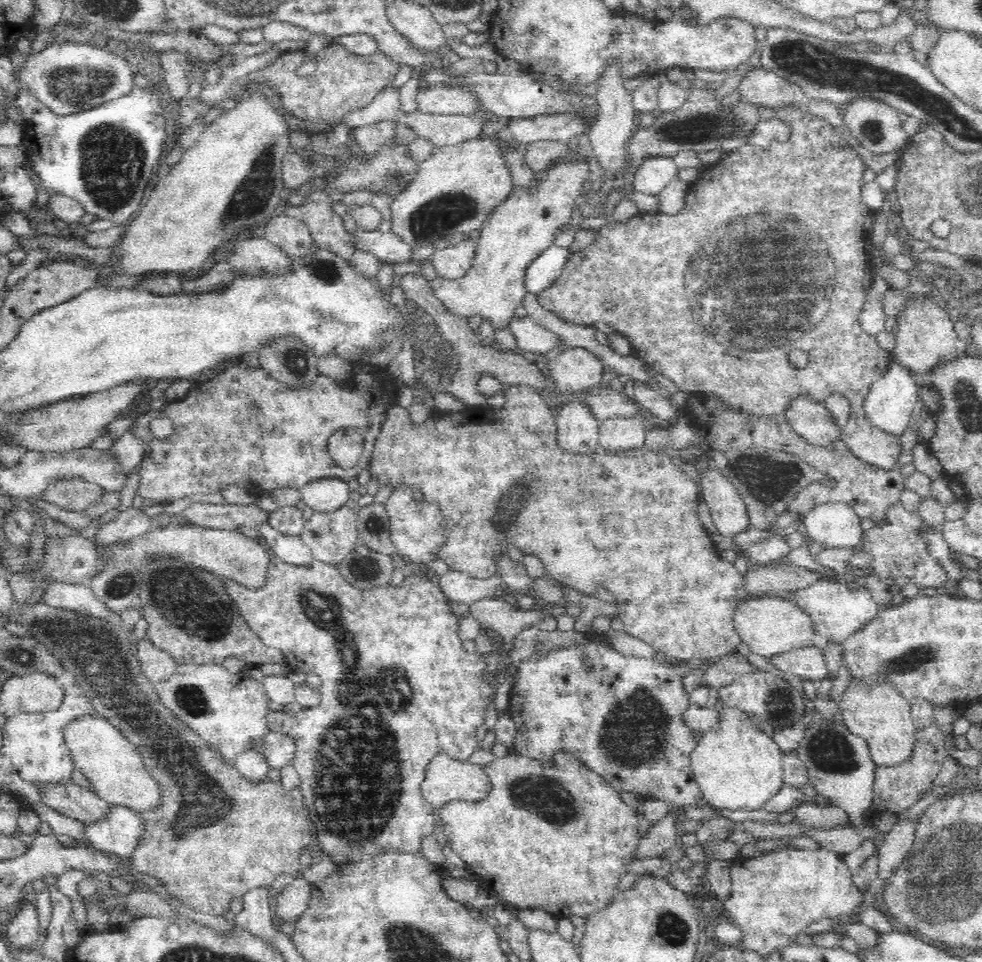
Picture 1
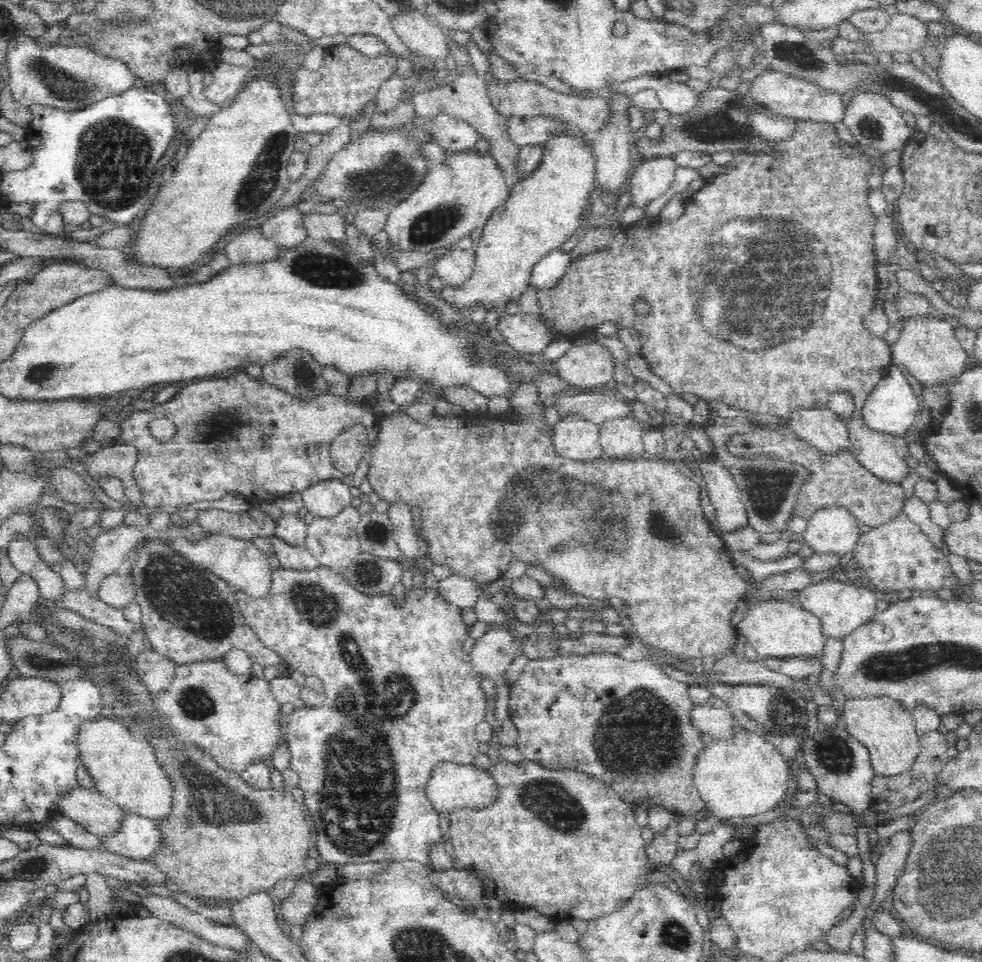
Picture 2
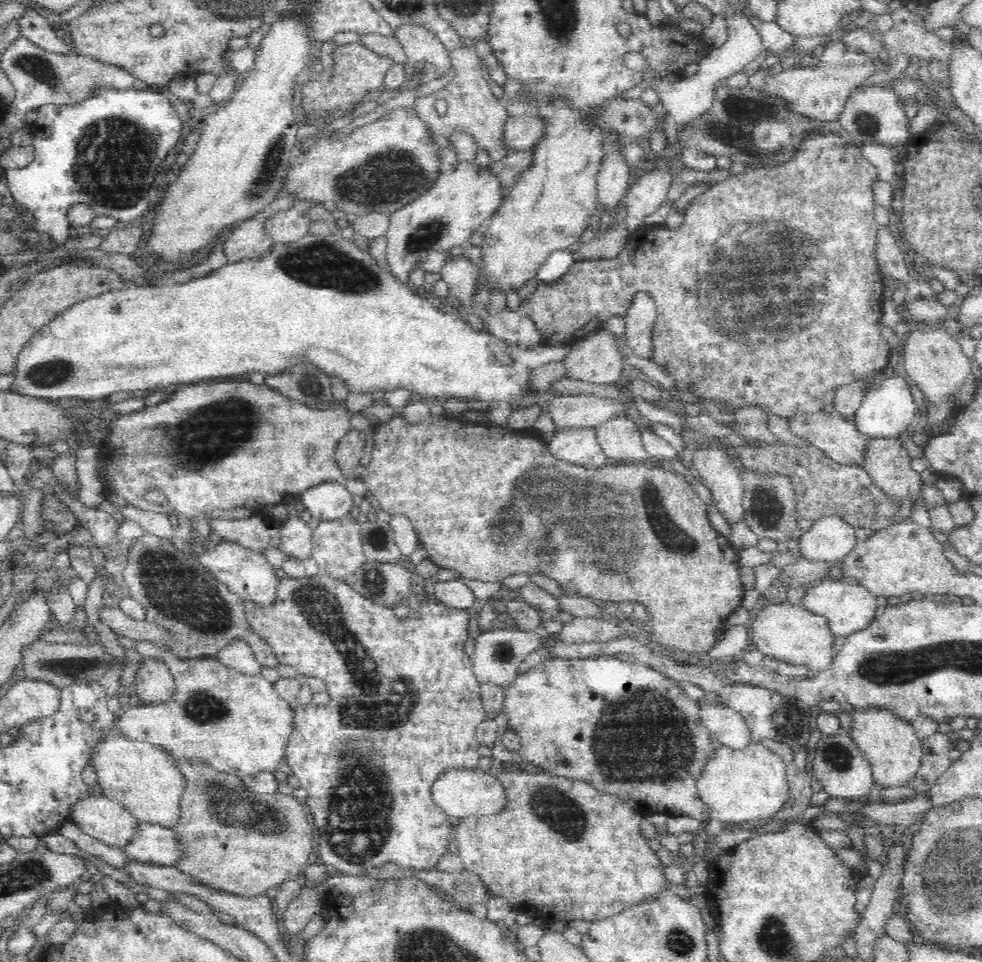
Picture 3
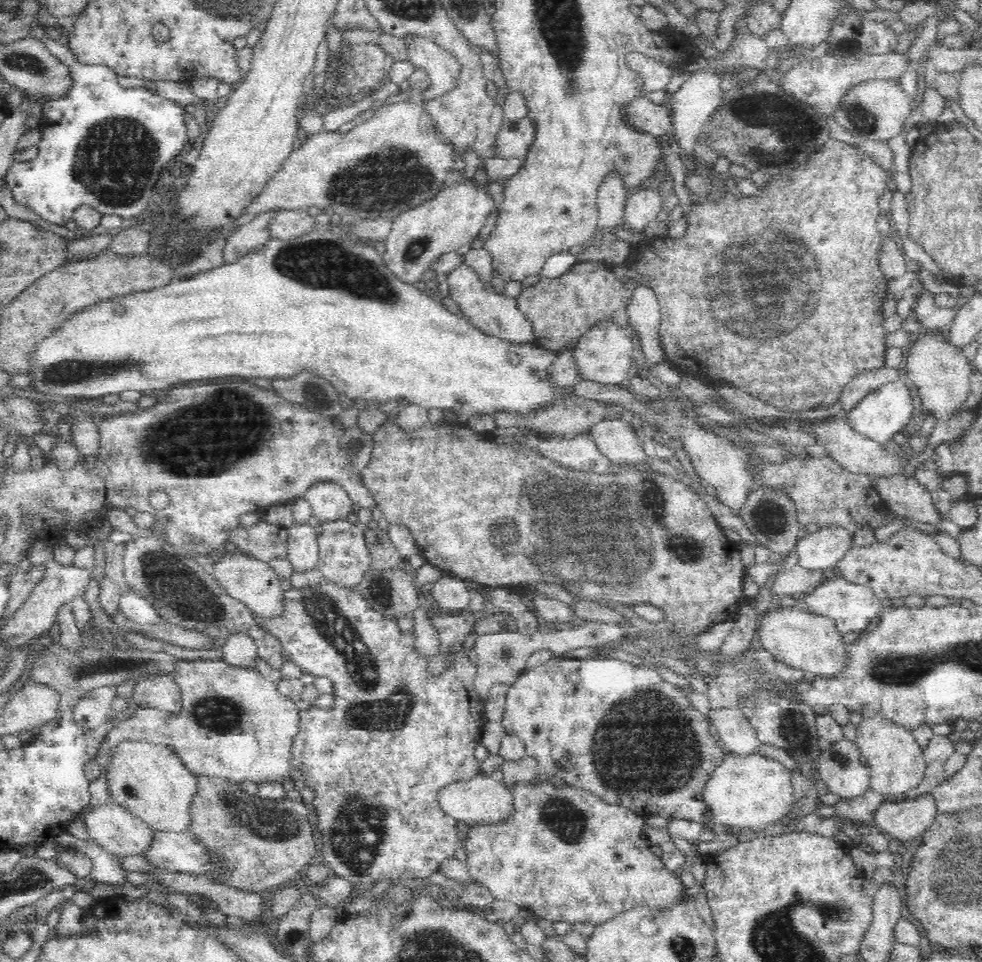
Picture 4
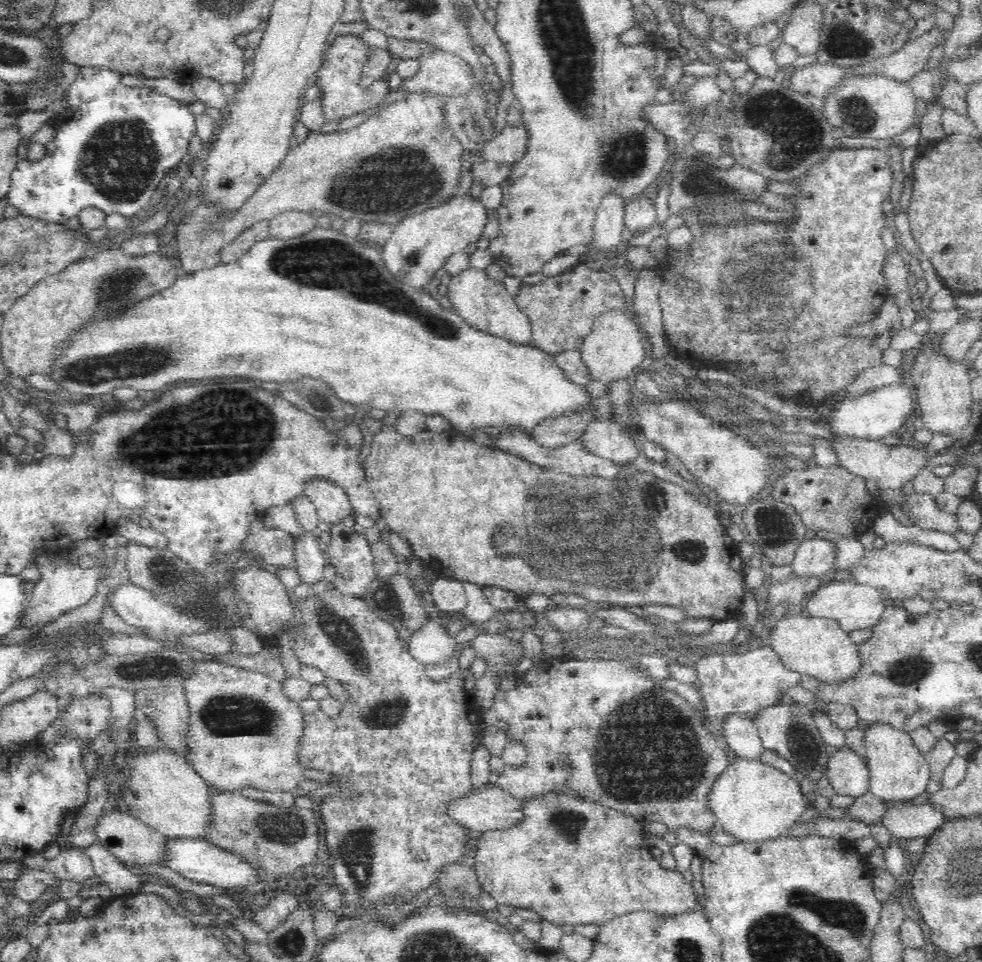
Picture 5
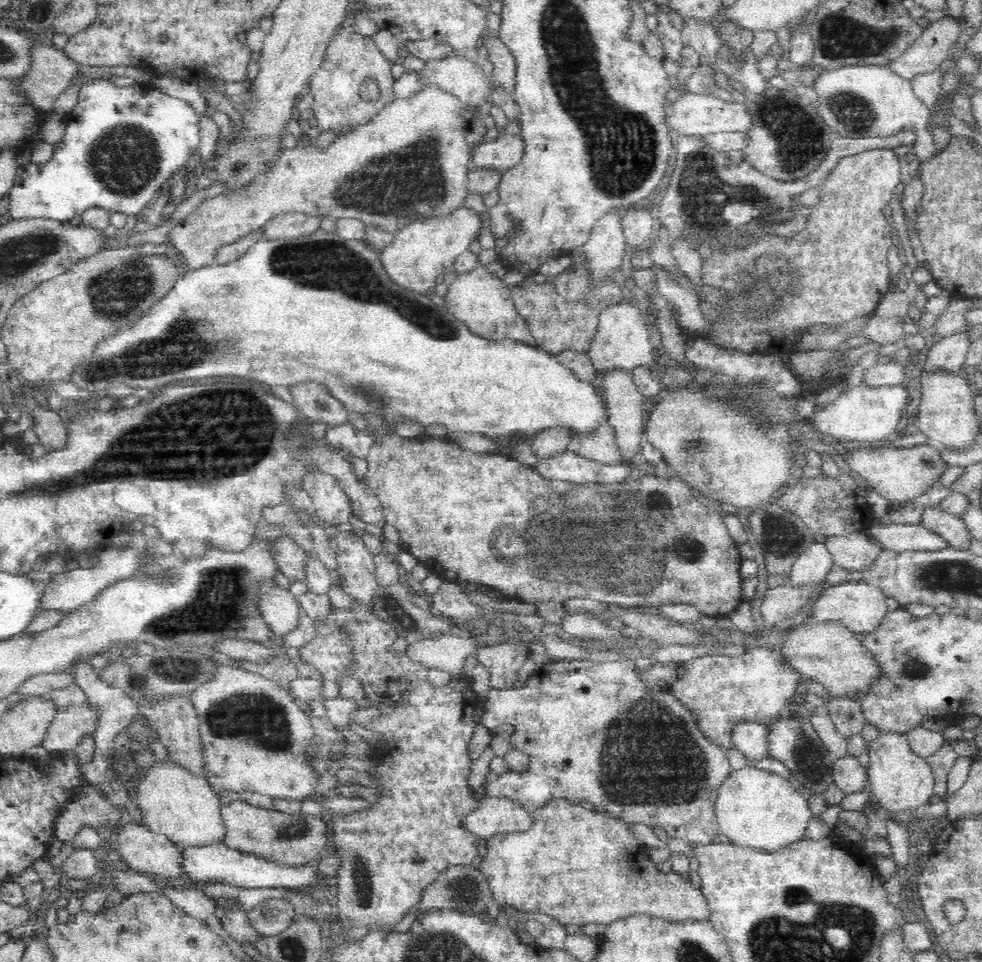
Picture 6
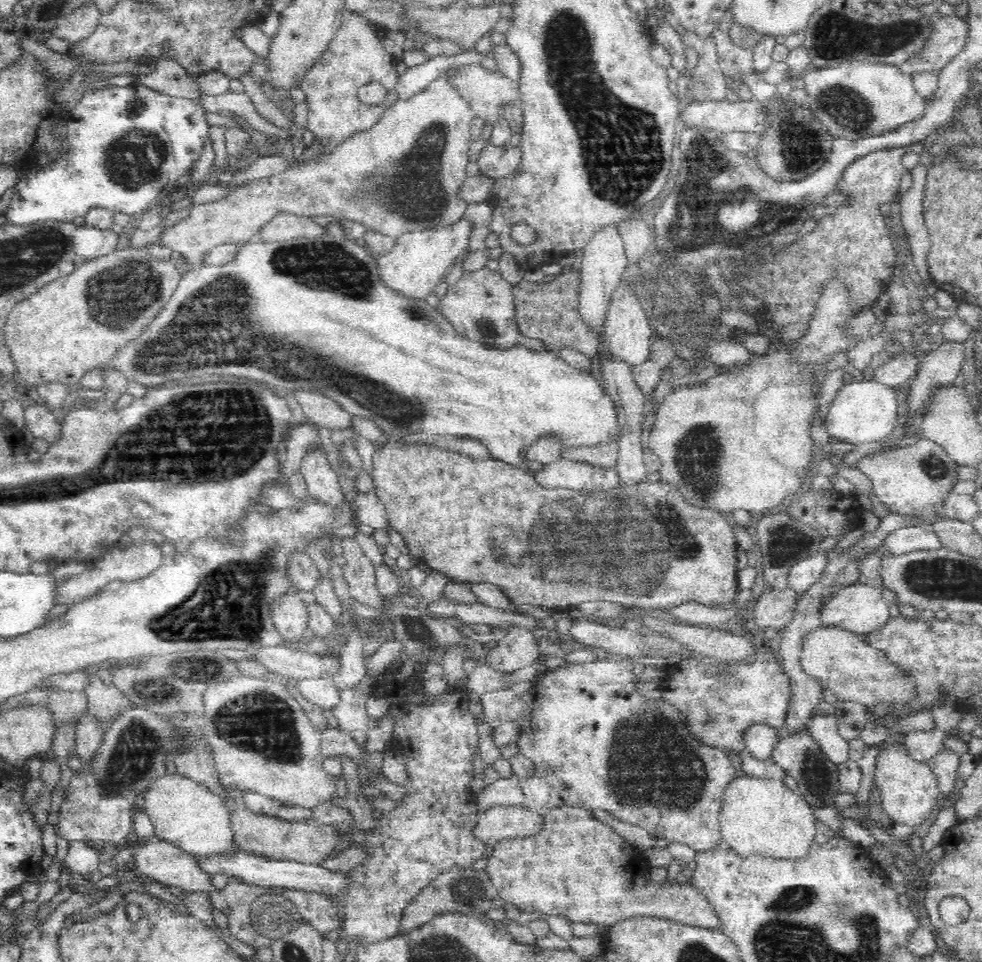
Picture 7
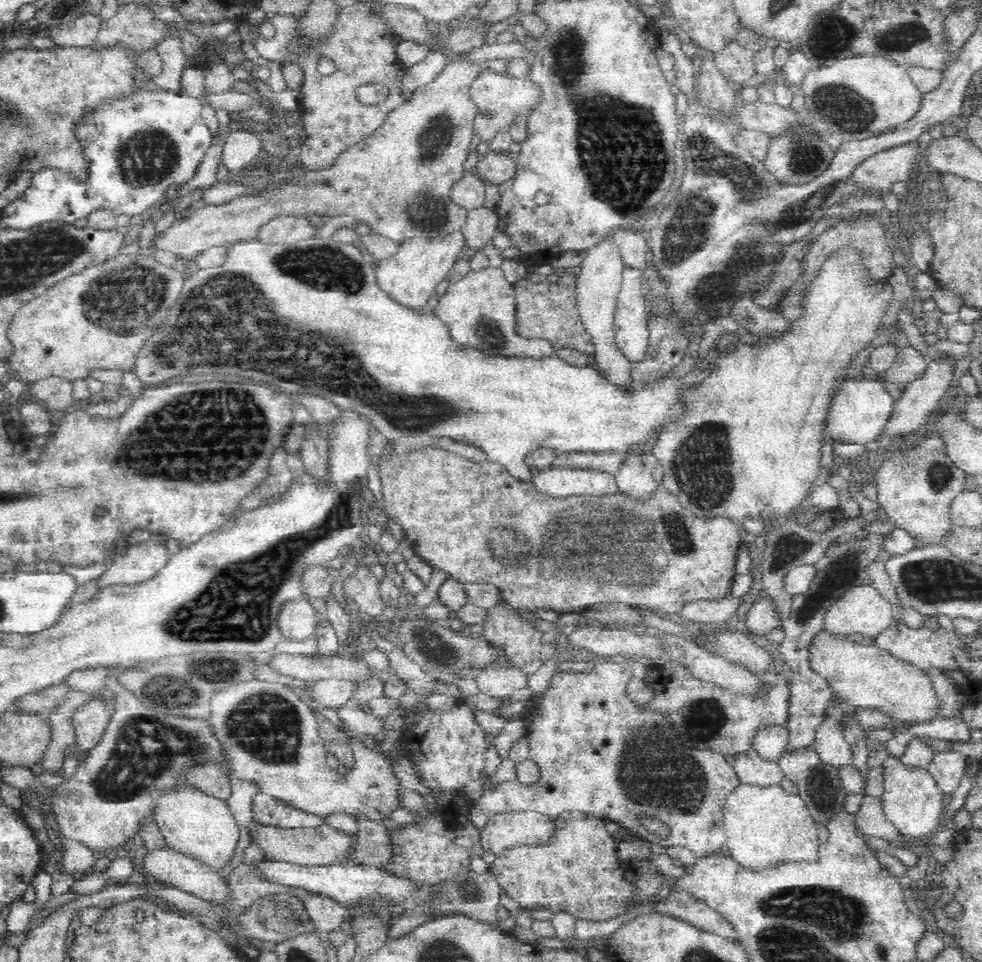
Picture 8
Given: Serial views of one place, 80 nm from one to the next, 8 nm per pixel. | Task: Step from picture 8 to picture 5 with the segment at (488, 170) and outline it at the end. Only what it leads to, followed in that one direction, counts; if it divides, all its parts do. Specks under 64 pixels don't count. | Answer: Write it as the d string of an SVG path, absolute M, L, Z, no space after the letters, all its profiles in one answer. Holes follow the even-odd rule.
M506 123L500 133L495 134L495 137L484 148L482 155L468 151L464 154L463 160L472 164L478 164L484 160L516 164L526 155L528 138L530 138L530 133L528 133L528 127L524 127L524 123L514 126Z

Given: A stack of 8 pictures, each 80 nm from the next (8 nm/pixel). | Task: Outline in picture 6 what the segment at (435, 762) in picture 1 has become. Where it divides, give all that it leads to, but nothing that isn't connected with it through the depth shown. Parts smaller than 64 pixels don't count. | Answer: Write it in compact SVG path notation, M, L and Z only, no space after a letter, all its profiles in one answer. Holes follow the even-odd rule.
M478 796L473 809L461 816L461 825L478 838L490 838L497 832L526 830L532 821L531 812L516 799L507 796Z

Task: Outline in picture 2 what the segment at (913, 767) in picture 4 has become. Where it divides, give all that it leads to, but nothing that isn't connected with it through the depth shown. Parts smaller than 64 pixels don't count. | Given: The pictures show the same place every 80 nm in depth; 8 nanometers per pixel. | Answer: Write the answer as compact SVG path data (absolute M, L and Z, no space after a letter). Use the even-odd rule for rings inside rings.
M888 695L875 697L848 697L844 702L841 722L850 735L861 740L869 750L875 774L896 776L906 772L918 756L919 734L915 729L913 713L898 699Z

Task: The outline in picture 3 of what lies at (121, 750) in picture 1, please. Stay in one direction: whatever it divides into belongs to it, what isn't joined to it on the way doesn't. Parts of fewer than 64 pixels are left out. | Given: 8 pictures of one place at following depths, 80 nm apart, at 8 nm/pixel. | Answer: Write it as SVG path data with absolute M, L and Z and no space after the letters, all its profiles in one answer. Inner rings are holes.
M114 722L89 746L89 750L89 764L96 771L97 784L102 794L118 801L135 820L158 823L166 828L177 821L183 779L167 758L166 749L126 737L118 723Z

